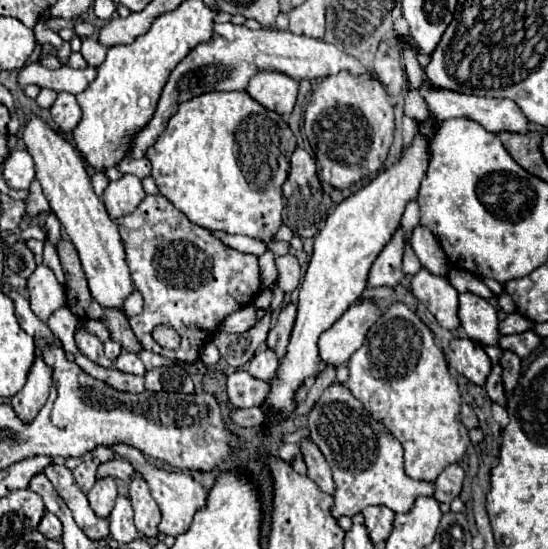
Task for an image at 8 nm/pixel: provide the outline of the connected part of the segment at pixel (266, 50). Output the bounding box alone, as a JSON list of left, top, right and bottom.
[128,22,376,158]

